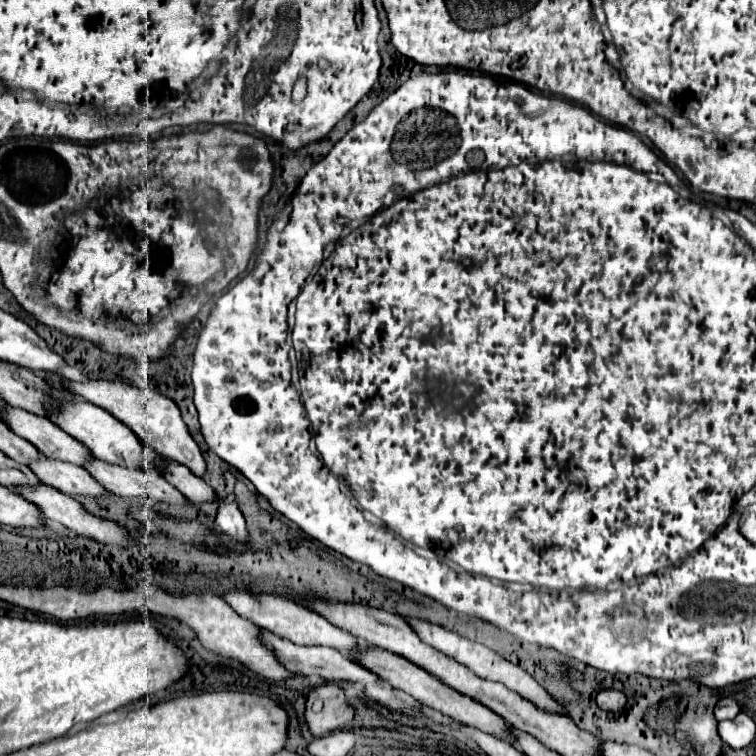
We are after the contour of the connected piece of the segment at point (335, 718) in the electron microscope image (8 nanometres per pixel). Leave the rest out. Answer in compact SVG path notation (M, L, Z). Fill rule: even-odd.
M324 684L310 692L306 700L304 722L314 738L322 738L334 730L348 728L352 718L354 710L338 686Z

